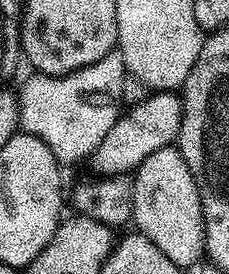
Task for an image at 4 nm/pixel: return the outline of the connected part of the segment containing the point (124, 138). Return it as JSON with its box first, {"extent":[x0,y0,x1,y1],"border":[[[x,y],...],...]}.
{"extent":[92,90,183,176],"border":[[[173,90],[154,91],[143,102],[126,107],[121,116],[107,130],[107,138],[99,142],[92,155],[92,161],[100,167],[102,173],[110,176],[132,174],[147,158],[147,154],[155,154],[155,150],[170,147],[176,141],[181,129],[183,106],[182,97]]]}

